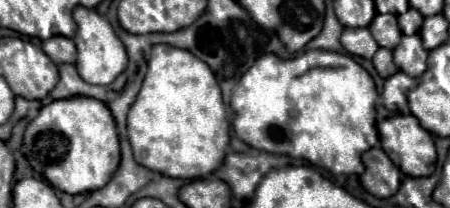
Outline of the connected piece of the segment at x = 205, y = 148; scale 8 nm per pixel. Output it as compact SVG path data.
M155 45L141 91L129 109L127 131L135 161L177 179L201 179L219 169L229 145L229 119L209 65L185 49Z

